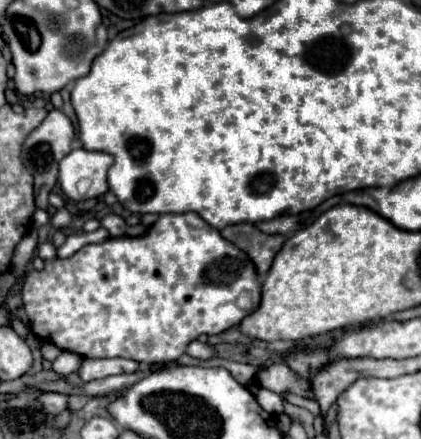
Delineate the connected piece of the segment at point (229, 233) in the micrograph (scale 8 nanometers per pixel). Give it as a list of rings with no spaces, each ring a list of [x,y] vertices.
[[[239,223],[239,225],[229,225],[227,229],[221,231],[231,243],[235,243],[239,249],[247,251],[247,255],[253,259],[257,273],[261,277],[267,275],[273,257],[279,253],[279,249],[285,243],[285,235],[267,235],[259,227],[251,223]]]

